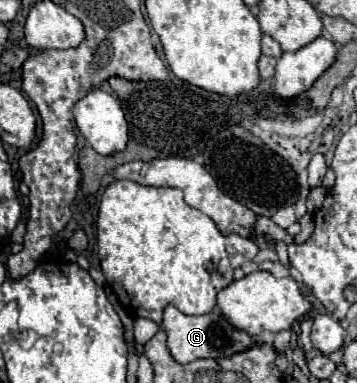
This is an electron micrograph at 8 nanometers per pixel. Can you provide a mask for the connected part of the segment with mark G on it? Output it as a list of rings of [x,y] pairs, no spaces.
[[[166,306],[160,326],[162,326],[162,330],[168,336],[168,350],[170,350],[172,358],[176,362],[180,362],[180,364],[188,364],[188,362],[194,362],[198,358],[230,356],[234,352],[242,352],[242,350],[254,346],[254,342],[256,342],[250,334],[230,326],[220,316],[218,310],[212,310],[212,312],[202,314],[202,316],[186,316],[176,306]]]

